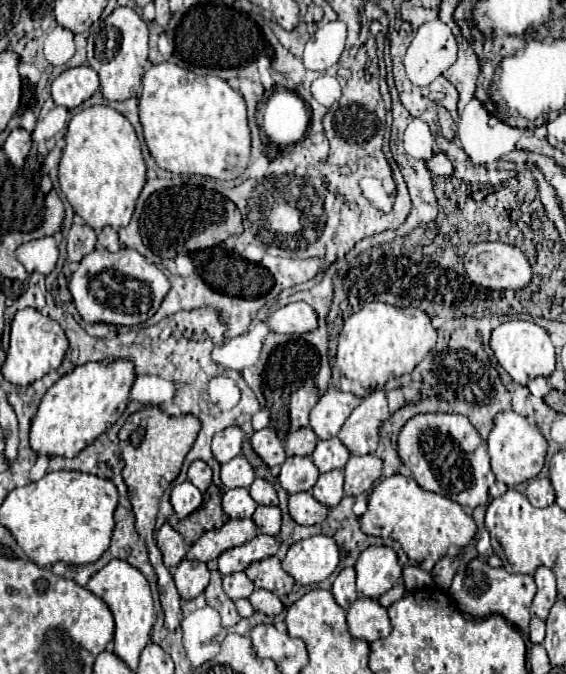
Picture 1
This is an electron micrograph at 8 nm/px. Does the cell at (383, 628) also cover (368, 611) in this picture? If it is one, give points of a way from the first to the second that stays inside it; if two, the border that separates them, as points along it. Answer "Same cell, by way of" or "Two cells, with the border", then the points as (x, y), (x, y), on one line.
Same cell, by way of (379, 616)

